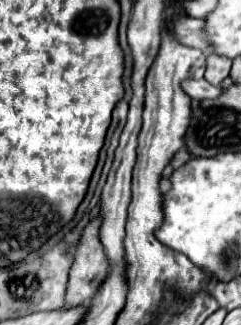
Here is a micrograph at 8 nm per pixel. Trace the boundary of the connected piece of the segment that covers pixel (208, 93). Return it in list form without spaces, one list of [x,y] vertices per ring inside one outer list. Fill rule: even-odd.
[[[199,78],[199,80],[185,80],[185,82],[183,82],[183,90],[185,90],[187,94],[191,94],[191,98],[195,98],[195,100],[219,98],[219,94],[223,92],[223,88],[209,84],[205,78]]]

